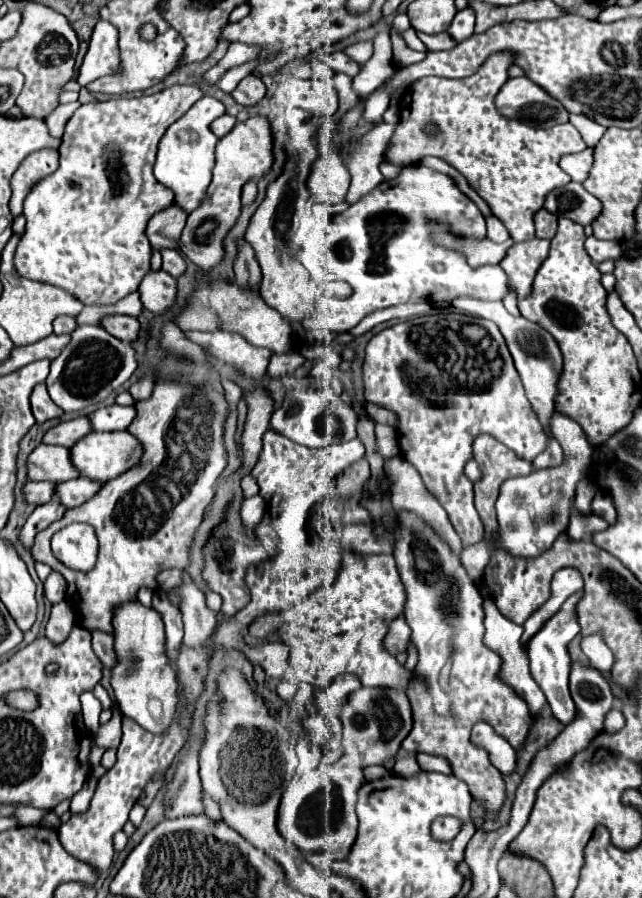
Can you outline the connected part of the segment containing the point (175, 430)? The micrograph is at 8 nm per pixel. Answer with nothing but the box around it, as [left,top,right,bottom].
[32,383,228,633]

